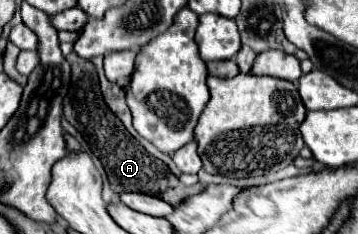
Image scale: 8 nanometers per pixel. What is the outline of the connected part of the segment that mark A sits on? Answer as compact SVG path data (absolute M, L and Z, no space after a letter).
M71 52L67 56L67 60L71 62L71 86L69 92L63 100L63 112L67 122L77 128L81 132L81 136L85 138L85 142L89 144L89 148L93 150L93 154L101 160L107 176L109 176L109 184L117 194L123 192L143 192L143 194L151 194L157 196L165 202L169 202L171 206L179 206L185 198L191 198L193 194L201 194L201 190L205 190L203 184L195 184L195 186L183 186L179 182L179 178L155 156L151 156L121 124L121 120L107 108L107 104L103 102L101 90L99 90L99 80L97 80L97 70L93 66L93 62L79 58L75 52Z

